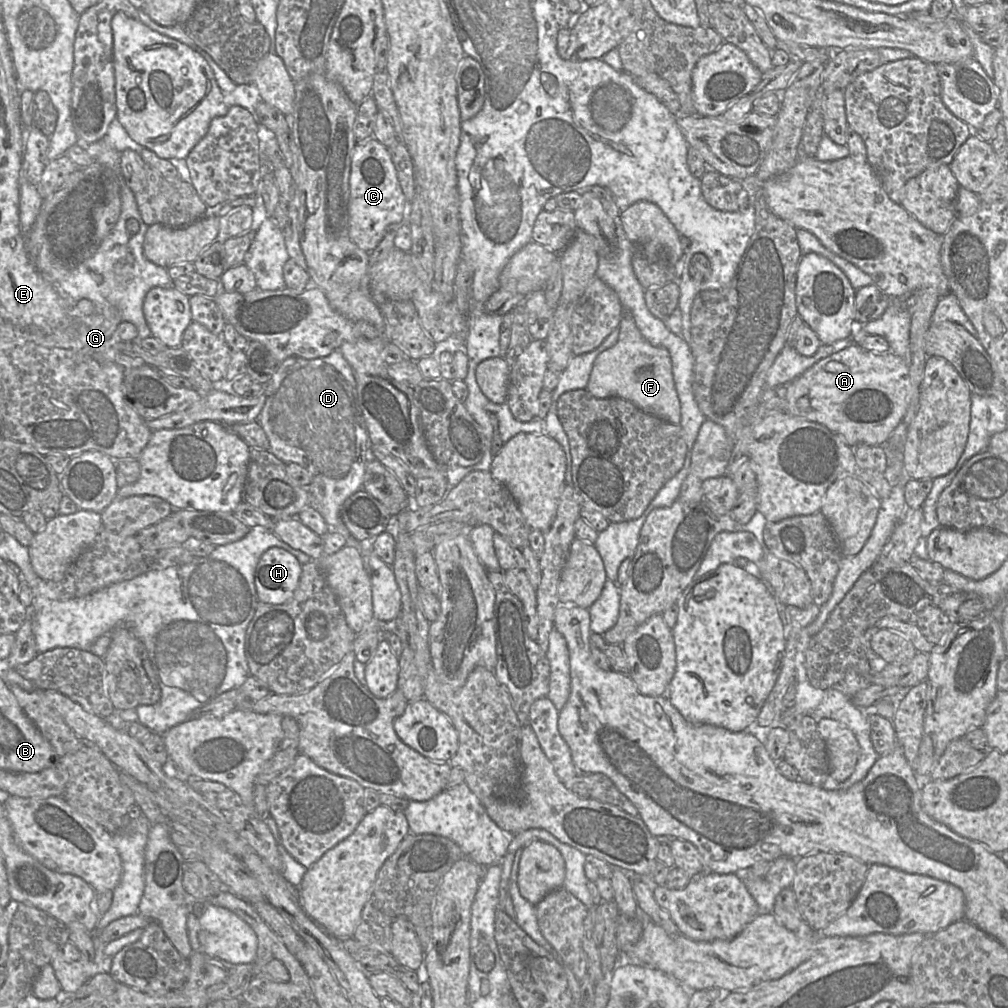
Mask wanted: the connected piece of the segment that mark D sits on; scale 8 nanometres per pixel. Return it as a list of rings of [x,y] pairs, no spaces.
[[[334,350],[332,353],[330,353],[327,356],[315,358],[315,359],[305,359],[301,357],[292,356],[282,361],[278,365],[278,368],[276,369],[276,371],[274,372],[268,383],[262,385],[266,386],[266,392],[264,393],[265,402],[257,418],[257,422],[260,424],[260,426],[264,430],[269,440],[268,451],[270,451],[273,455],[275,455],[278,459],[283,461],[285,464],[296,463],[304,467],[311,473],[311,483],[306,487],[308,490],[309,507],[314,508],[322,515],[330,531],[337,532],[343,535],[347,539],[351,535],[347,527],[345,526],[345,524],[342,522],[340,518],[340,510],[344,501],[349,496],[351,496],[358,490],[363,489],[363,479],[366,470],[366,464],[370,461],[370,459],[373,459],[370,450],[372,444],[368,436],[368,432],[366,429],[363,416],[357,404],[356,381],[351,366],[343,357],[340,350]]]

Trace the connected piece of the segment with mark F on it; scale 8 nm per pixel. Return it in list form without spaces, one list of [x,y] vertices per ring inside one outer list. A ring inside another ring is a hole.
[[[623,312],[618,329],[616,344],[596,357],[586,389],[596,398],[620,397],[632,402],[646,413],[679,424],[680,401],[675,389],[669,351],[651,345],[627,312]]]

